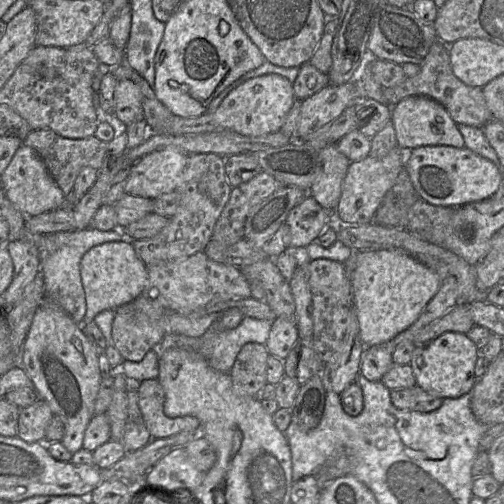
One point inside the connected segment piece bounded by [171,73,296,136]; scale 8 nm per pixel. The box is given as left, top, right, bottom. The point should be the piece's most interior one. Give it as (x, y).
(259, 106)

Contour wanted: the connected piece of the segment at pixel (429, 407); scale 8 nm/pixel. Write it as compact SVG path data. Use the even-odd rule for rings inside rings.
M418 385L411 388L395 389L390 391L392 404L402 411L430 413L437 410L443 399L433 396Z

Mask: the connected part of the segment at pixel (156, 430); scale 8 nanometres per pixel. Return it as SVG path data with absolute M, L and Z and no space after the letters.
M158 379L144 380L136 385L138 406L152 439L162 439L200 426L194 416L169 418L164 414L165 392Z

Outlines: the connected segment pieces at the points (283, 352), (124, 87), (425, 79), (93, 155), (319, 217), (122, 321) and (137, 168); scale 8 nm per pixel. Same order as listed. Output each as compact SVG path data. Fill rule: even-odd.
M277 317L272 321L265 347L269 354L284 361L299 340L294 319Z
M130 79L117 81L114 90L114 117L118 125L128 125L144 116L139 87Z
M436 40L431 45L428 54L420 64L418 74L413 77L407 77L404 82L395 87L383 88L386 104L392 107L409 96L426 96L440 103L456 124L482 128L493 119L487 107L482 88L468 86L454 75L450 63L448 47L449 45L446 45L440 40Z
M37 129L28 134L23 144L36 150L66 199L69 197L77 175L83 167L89 166L99 171L105 164L107 143L94 135L70 139L49 129Z
M307 194L287 217L288 247L306 247L317 242L321 233L332 224L334 213Z
M142 296L114 310L112 339L123 359L140 362L149 350L159 347L167 334L152 321L163 310L168 309Z
M175 148L155 150L139 159L130 169L125 193L147 199L176 190L188 153Z

